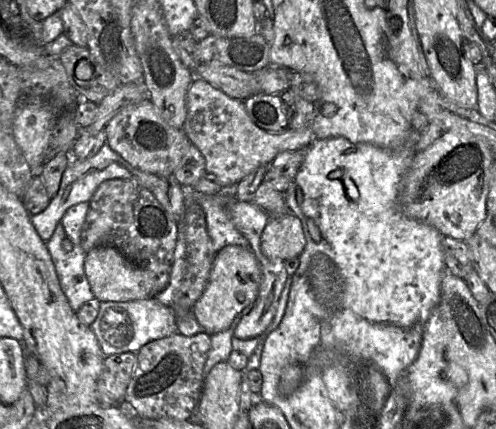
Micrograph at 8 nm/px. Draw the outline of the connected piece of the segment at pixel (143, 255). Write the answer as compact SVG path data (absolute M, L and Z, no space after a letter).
M116 178L103 181L88 202L88 212L80 233L80 245L84 252L88 253L99 246L114 247L137 266L152 272L156 276L156 289L163 291L169 283L178 240L177 224L171 214L151 191L129 179Z

